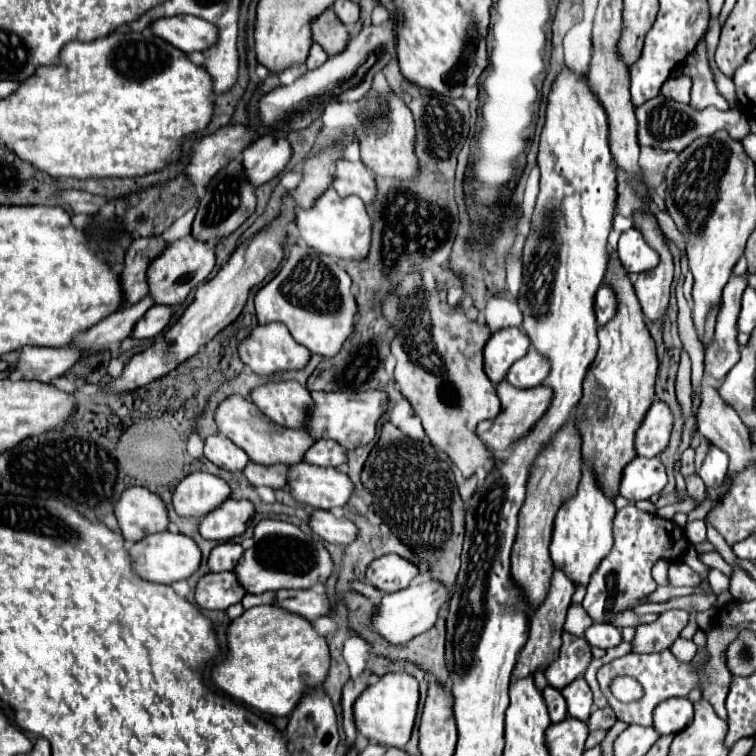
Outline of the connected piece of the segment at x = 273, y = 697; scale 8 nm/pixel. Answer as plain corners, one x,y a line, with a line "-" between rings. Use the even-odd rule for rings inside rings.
270,604
250,608
230,622
226,638
228,654
212,668
210,678
222,692
264,714
288,716
302,698
306,682
316,686
326,678
330,656
324,636
320,636
308,620
286,610
-
302,674
308,676
304,684

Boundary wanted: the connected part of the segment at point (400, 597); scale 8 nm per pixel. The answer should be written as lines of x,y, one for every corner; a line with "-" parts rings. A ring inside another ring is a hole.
423,571
411,581
407,588
384,596
382,604
376,606
376,612
372,616
372,632
382,636
390,644
406,644
418,634
424,634
426,630
434,626
438,618
438,610
442,608
446,600
448,600
448,590
444,588
444,584
436,582
430,572

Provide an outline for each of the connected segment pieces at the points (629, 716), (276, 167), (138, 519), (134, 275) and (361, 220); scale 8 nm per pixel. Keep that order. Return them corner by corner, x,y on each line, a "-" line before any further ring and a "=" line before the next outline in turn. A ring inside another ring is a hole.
662,650
658,654
626,654
618,660
612,660
610,664
602,666
598,670
598,684
602,688
602,694
606,696
610,708
614,710
616,718
626,722
626,724
640,724
640,726
650,726
652,724
652,710
668,700
668,698
674,698
674,696
688,696
694,688
700,688
700,674
704,670
704,664
708,660
692,666
692,662
680,662
670,650
-
616,676
632,676
636,678
642,688
644,688
644,698
638,700
638,702
630,702
630,704
622,704
618,702
616,698
612,698
610,694
610,680
616,678
=
276,136
256,138
242,152
244,174
248,176
250,184
258,188
264,182
272,180
278,172
282,172
290,156
292,156
292,148
286,138
276,138
=
130,486
122,492
122,498
114,504
114,516
124,540
132,542
162,532
168,526
168,514
162,500
142,486
=
146,236
146,238
136,238
124,260
124,268
120,272
120,286
122,286
122,298
124,304
120,308
132,306
138,300
142,300
148,294
148,284
146,284
146,268
148,264
166,248
162,236
=
328,188
324,194
320,194
314,202
314,206
310,206
308,210
298,208
296,210
296,228
300,232
300,238
324,252
324,254
332,254
338,258
346,258
346,260
360,260
366,256
368,248
370,248
370,230
372,230
372,222
368,218
366,206
358,196
338,196
334,192
334,188

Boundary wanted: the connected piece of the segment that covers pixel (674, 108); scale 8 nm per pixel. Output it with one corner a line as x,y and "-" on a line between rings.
656,96
654,100
638,106
636,120
638,120
638,144
640,146
652,146
652,148
674,150
674,152
682,152
696,138
710,136
718,130
726,130
734,140
742,140
750,132
748,120
738,108
730,108
726,112
716,110
716,108
696,110
690,104
680,104
680,102
674,102
666,96

